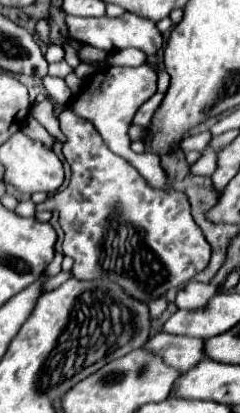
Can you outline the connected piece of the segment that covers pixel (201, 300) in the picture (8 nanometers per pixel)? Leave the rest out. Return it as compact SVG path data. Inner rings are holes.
M191 280L185 288L181 288L181 290L177 292L175 304L177 304L177 308L197 310L197 308L203 308L205 302L207 302L213 294L217 294L217 286Z

